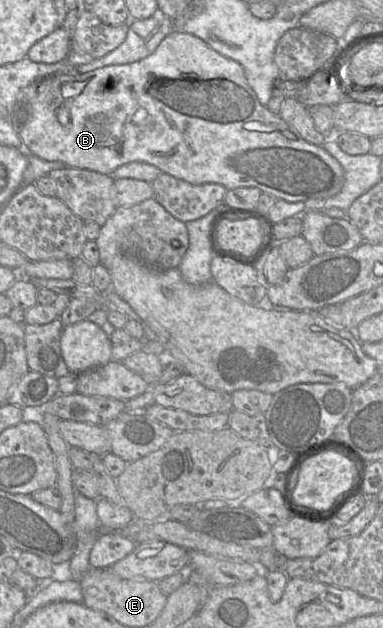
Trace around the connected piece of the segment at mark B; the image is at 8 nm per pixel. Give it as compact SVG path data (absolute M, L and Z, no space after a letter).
M173 31L152 54L134 63L110 65L80 75L54 74L44 77L23 90L23 102L26 106L26 114L18 129L23 149L28 154L34 154L46 161L63 162L68 168L87 169L109 175L127 163L145 162L193 185L216 183L228 190L255 187L276 199L288 202L330 198L338 194L344 184L343 167L322 145L317 146L304 140L279 115L275 115L260 103L256 93L248 84L241 64L219 54L202 39L188 33Z

